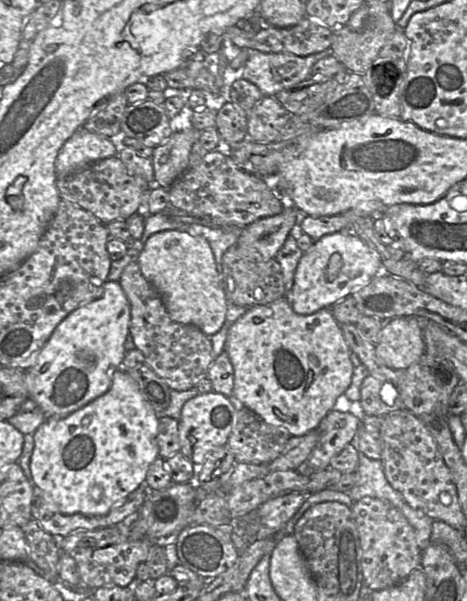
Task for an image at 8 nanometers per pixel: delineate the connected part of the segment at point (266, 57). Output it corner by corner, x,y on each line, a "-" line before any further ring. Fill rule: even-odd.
332,47
307,56
249,48
248,58
241,67
242,78
255,84
264,96
275,96
284,89
308,80
312,66
332,54

